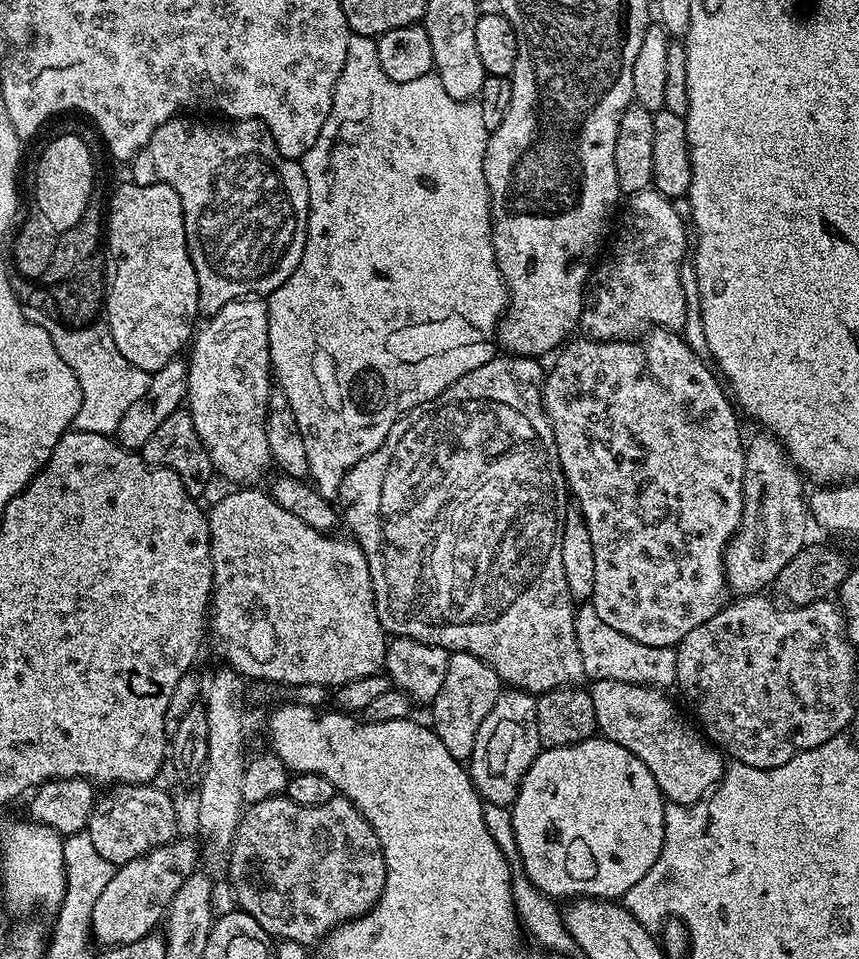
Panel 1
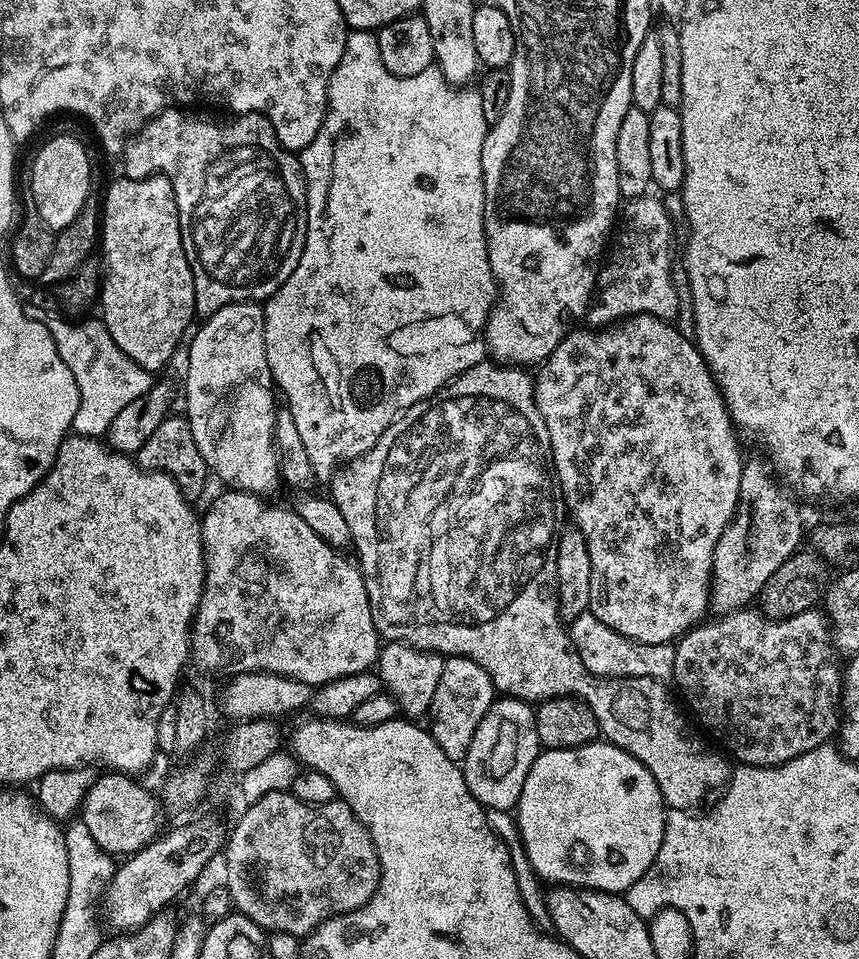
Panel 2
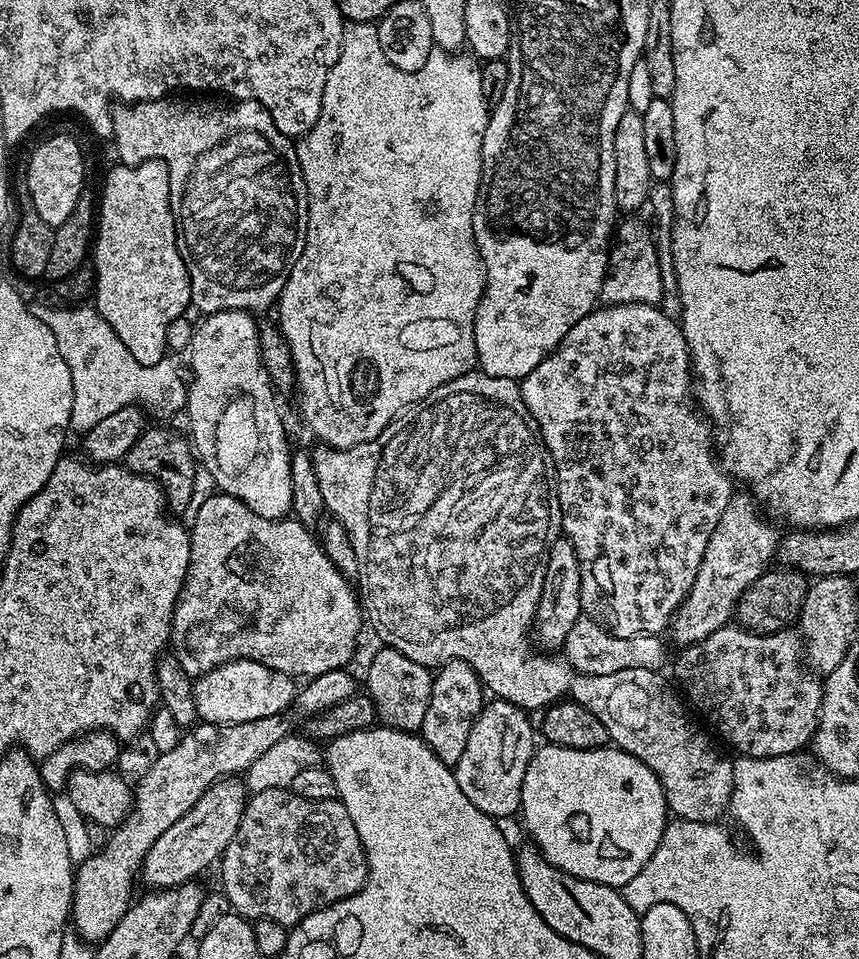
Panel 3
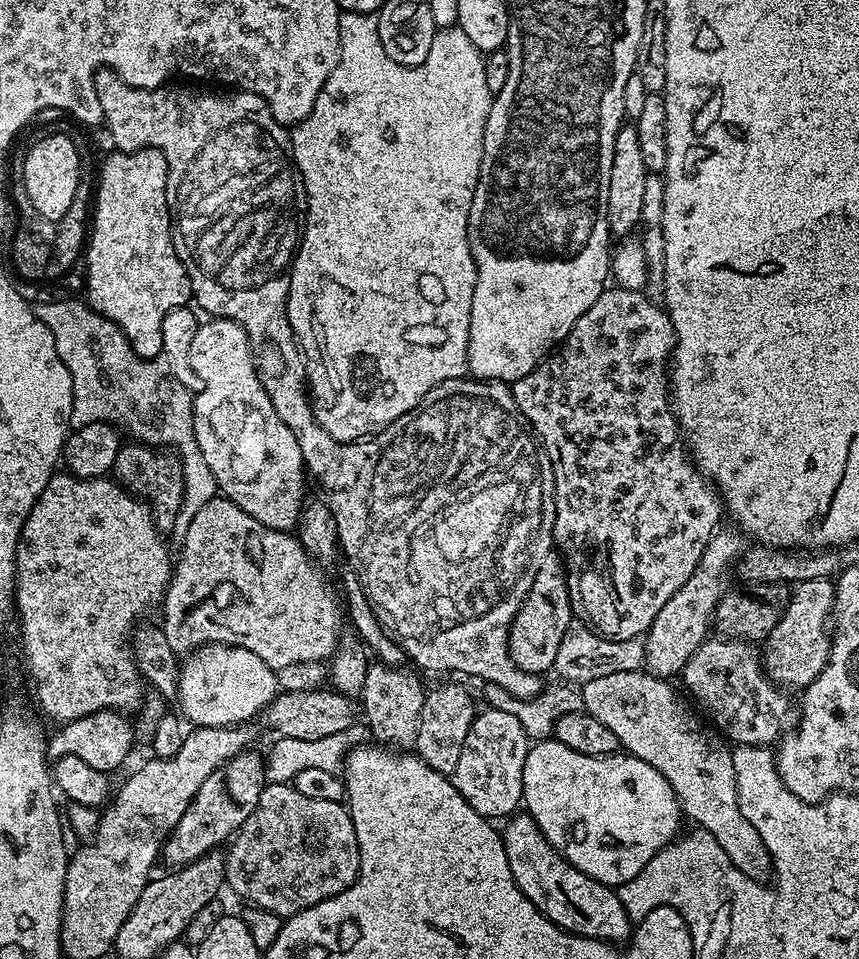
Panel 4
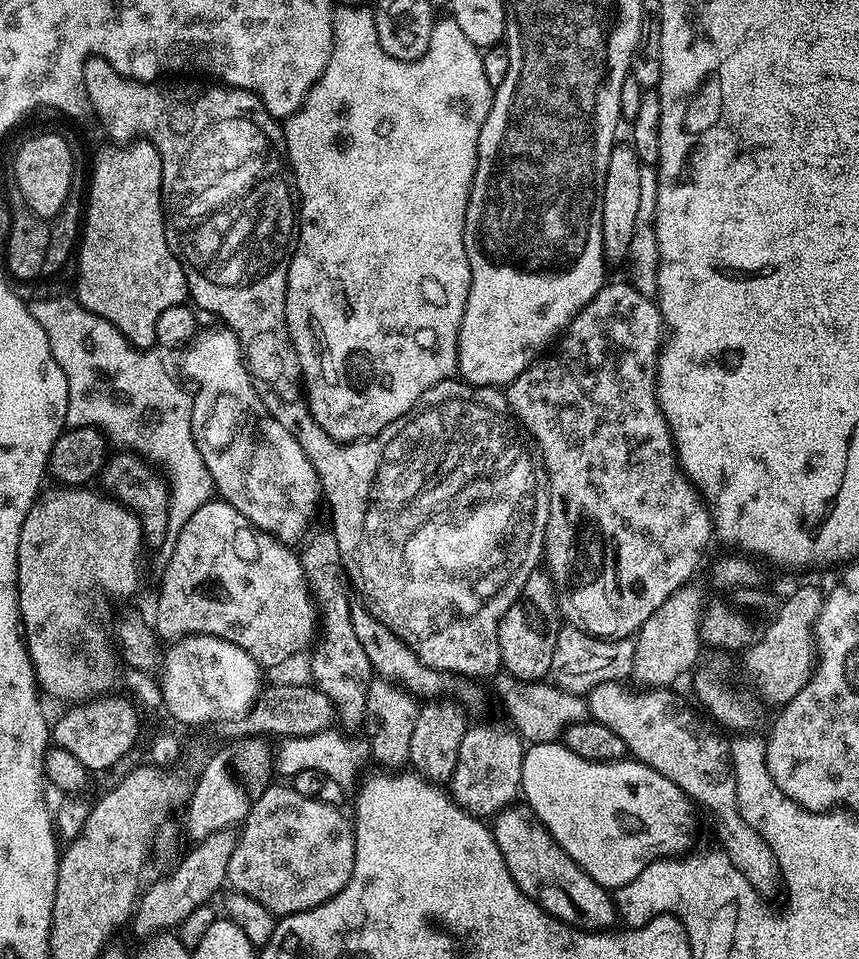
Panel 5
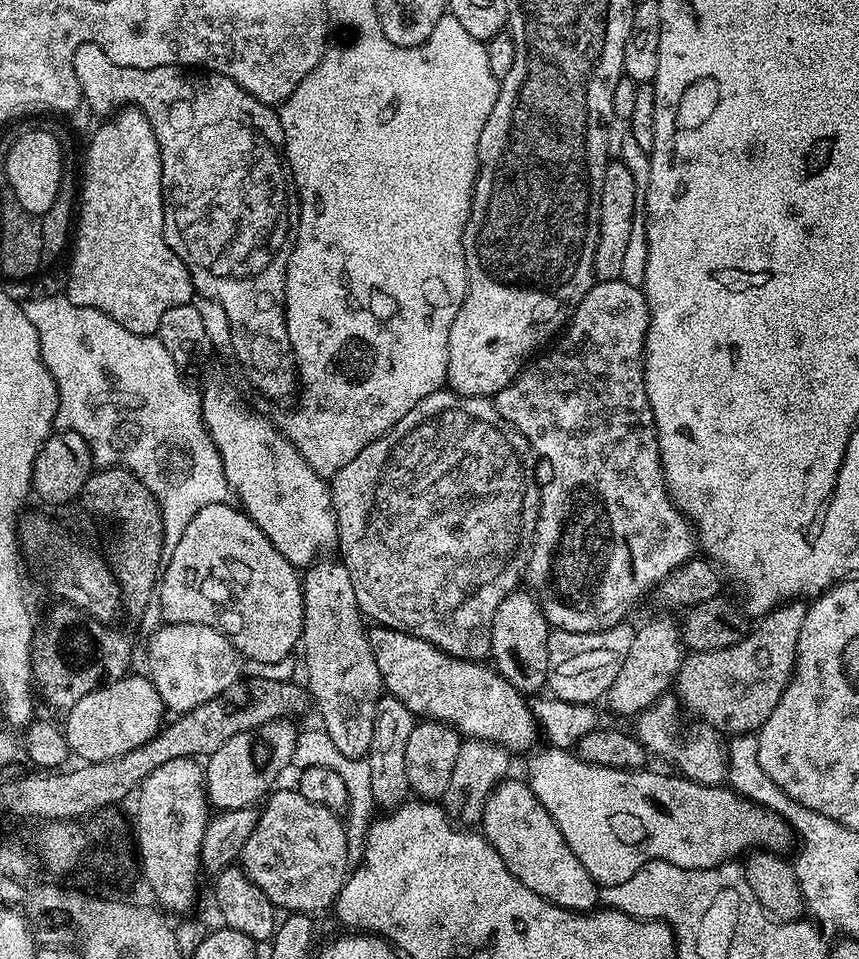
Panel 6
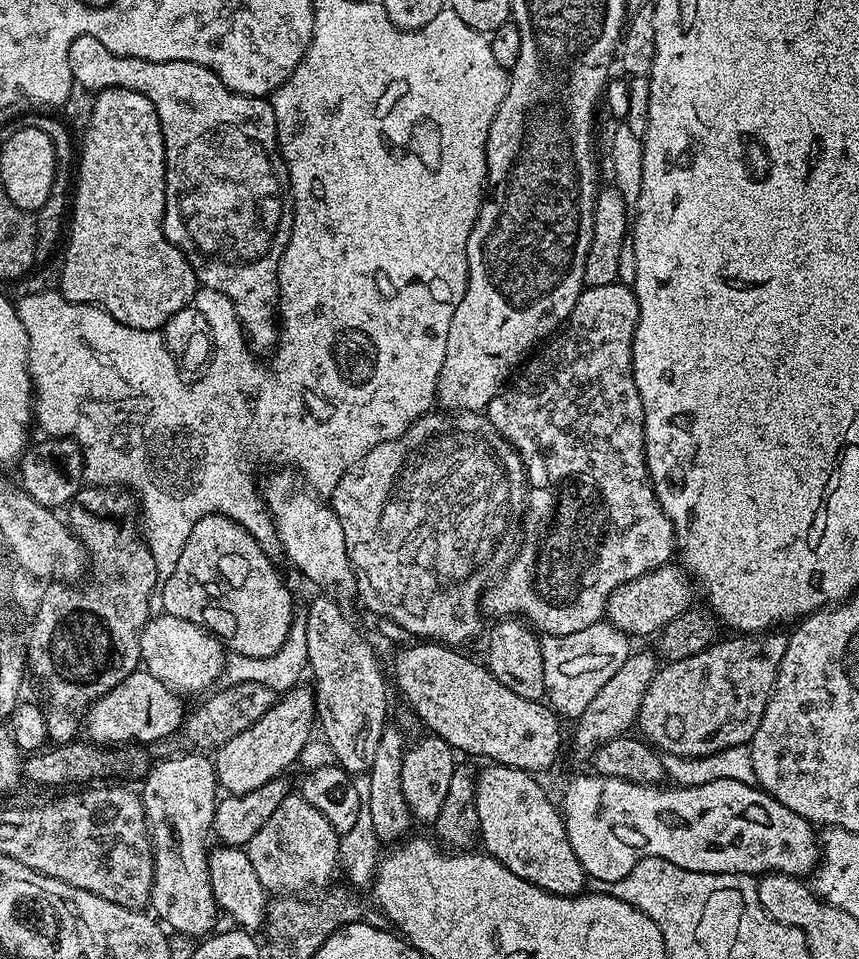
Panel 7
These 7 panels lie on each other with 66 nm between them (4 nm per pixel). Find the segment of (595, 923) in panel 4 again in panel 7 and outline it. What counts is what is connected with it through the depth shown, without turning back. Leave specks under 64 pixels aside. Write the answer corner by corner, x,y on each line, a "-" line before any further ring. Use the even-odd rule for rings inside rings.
489,763
475,777
476,781
476,809
480,823
479,839
484,840
483,851
492,856
506,870
518,874
526,882
538,886
555,896
578,896
585,891
586,873
574,854
574,846
570,846
570,838
566,834
563,815
555,803
548,801
544,788
537,777
522,769
511,768
510,765

